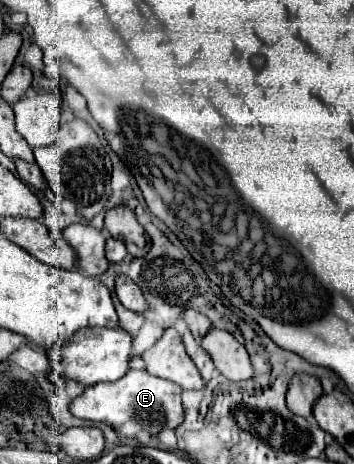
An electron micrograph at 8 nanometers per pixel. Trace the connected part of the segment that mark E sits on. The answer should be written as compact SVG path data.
M127 371L125 377L115 383L97 383L87 387L71 401L69 411L79 419L107 423L125 439L133 439L139 431L145 429L159 433L161 429L175 429L183 423L181 387L145 371Z

